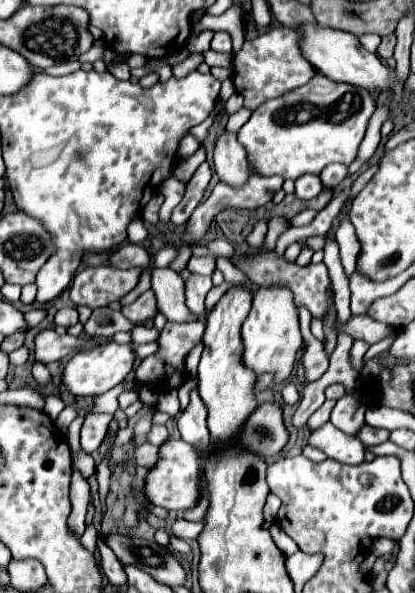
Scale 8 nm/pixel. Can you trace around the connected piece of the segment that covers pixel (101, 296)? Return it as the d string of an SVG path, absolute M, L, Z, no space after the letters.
M102 265L102 267L86 267L82 271L76 273L74 281L72 281L72 289L70 289L70 299L76 303L76 305L88 305L92 309L96 307L106 307L108 303L112 301L118 301L122 295L126 295L128 291L132 291L138 283L142 275L142 267L134 267L134 269L114 269L114 267L108 267L108 265Z

